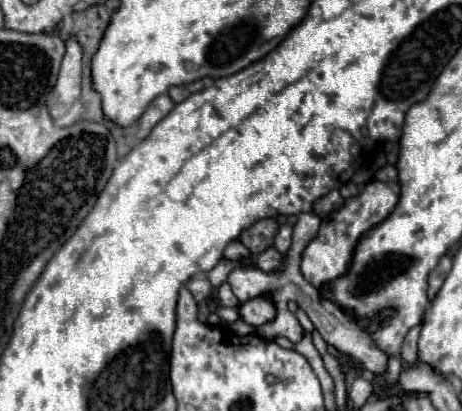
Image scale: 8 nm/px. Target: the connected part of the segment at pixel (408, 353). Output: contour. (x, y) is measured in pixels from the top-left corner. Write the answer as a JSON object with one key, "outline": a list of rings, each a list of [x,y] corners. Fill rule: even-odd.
{"outline":[[[420,324],[414,326],[406,338],[404,338],[404,344],[402,344],[402,356],[400,360],[404,364],[416,364],[416,344],[418,344],[418,334],[420,334]]]}

